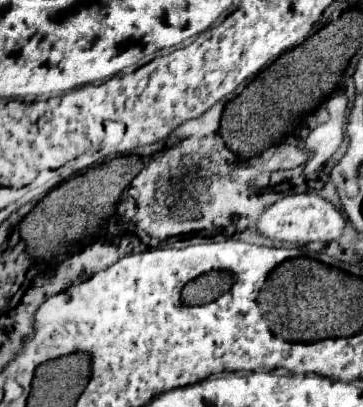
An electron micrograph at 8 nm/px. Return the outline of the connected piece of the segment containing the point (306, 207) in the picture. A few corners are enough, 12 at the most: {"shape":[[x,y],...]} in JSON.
{"shape":[[289,194],[259,234],[297,244],[337,240],[343,214],[317,194]]}

